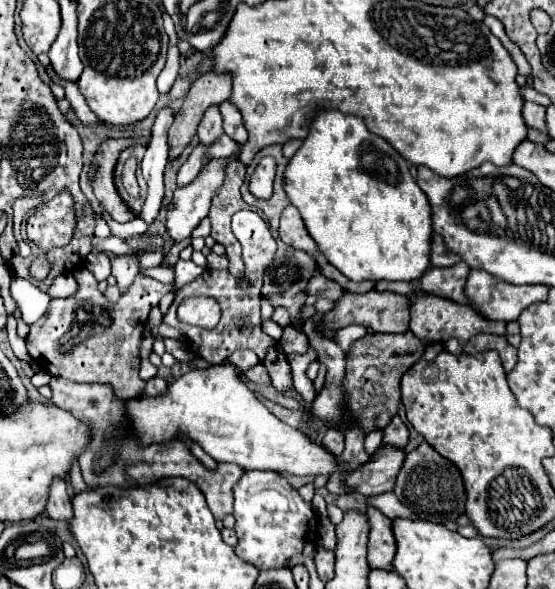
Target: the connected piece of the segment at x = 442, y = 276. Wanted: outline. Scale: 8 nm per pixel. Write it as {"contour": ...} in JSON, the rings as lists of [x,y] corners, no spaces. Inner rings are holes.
{"contour":[[[459,261],[453,267],[447,269],[439,269],[439,267],[431,267],[423,273],[421,279],[413,281],[415,289],[431,289],[435,295],[443,295],[445,291],[449,293],[449,299],[453,299],[455,303],[469,303],[465,297],[465,279],[467,279],[469,267]]]}

